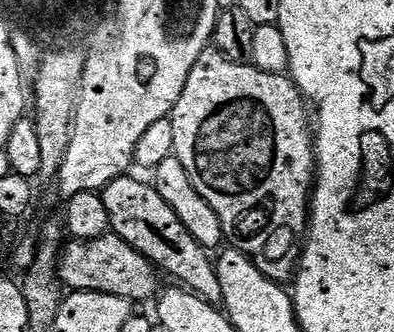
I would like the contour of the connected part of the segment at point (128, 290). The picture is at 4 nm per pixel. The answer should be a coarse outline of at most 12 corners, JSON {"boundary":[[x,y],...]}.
{"boundary":[[112,233],[66,242],[70,292],[158,298],[158,268]]}

